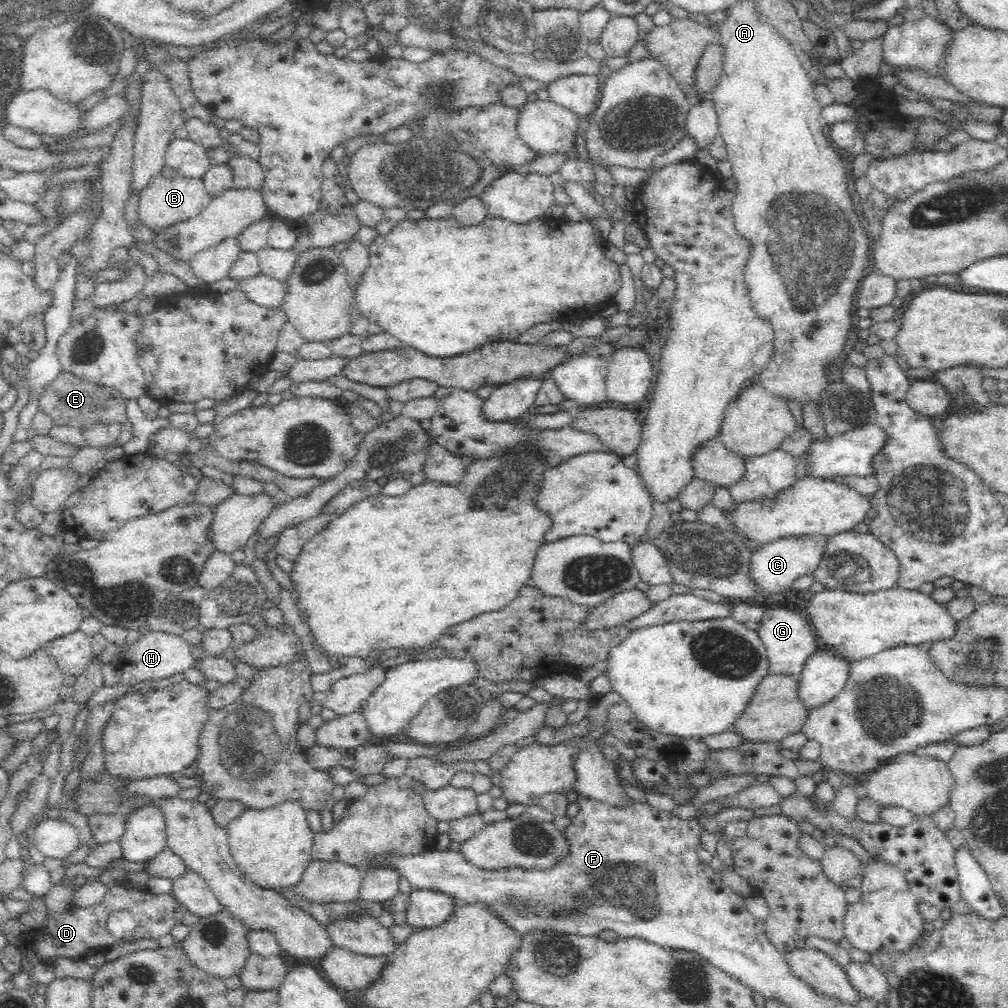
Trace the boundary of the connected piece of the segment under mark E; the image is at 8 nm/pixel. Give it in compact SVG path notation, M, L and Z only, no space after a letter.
M62 369L54 380L43 386L35 403L40 412L47 414L53 420L54 425L74 426L78 430L86 430L98 424L125 424L127 402L118 387L102 385Z

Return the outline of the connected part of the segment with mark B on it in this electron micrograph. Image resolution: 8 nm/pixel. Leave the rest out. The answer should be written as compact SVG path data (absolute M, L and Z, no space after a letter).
M166 166L154 177L151 184L142 190L138 206L138 216L142 224L152 233L160 232L178 222L190 220L210 205L211 197L205 190L202 178L186 179Z

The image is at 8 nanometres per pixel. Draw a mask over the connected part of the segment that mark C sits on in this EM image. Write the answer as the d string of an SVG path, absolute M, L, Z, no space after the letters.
M804 534L804 536L784 536L768 542L757 552L753 553L751 572L753 580L758 581L765 589L763 596L786 592L791 588L792 582L804 575L812 575L814 568L824 559L831 540L829 534Z

